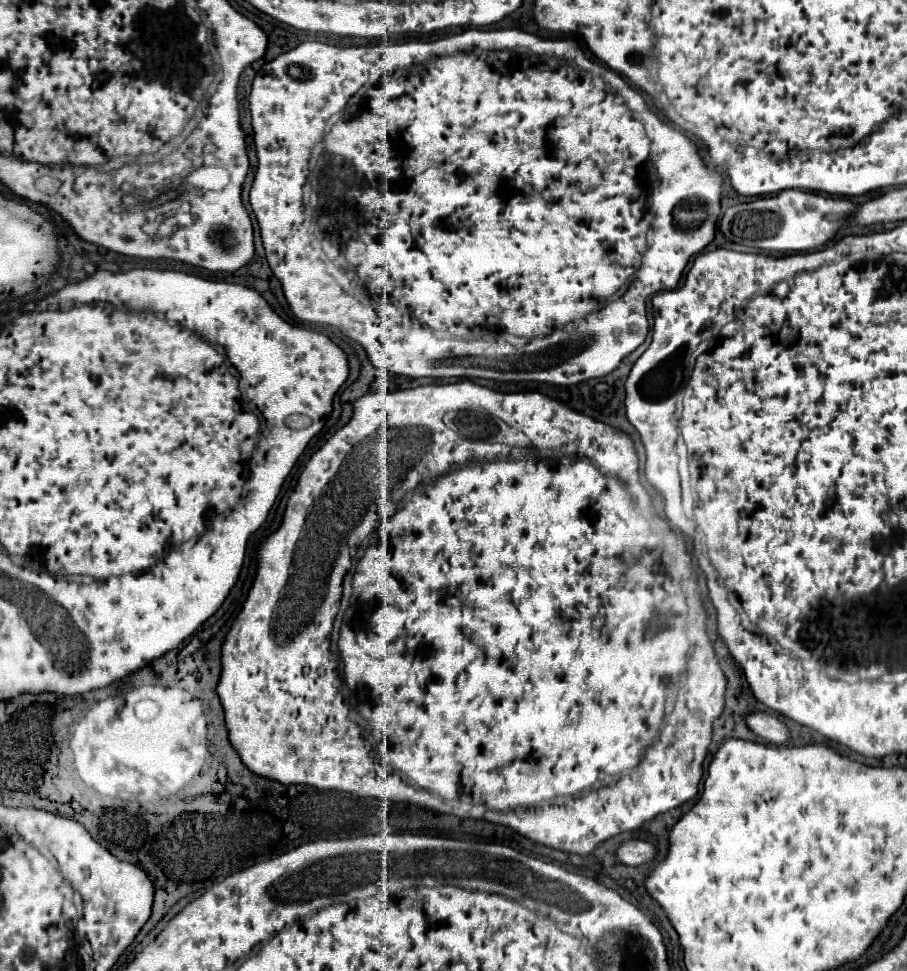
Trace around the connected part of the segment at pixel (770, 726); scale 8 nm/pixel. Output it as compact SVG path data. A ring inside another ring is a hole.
M766 712L746 714L744 722L756 736L760 736L762 740L766 740L770 744L782 746L788 740L788 728L778 718L768 716Z

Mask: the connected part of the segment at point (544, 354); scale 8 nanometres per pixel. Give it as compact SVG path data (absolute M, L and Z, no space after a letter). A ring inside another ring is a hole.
M469 28L461 33L442 36L431 42L423 42L420 39L391 42L388 37L372 39L338 36L326 32L310 33L315 34L315 39L312 41L316 42L302 42L300 46L296 46L286 54L280 54L272 62L264 62L264 58L257 60L259 69L262 67L262 70L258 72L256 78L254 78L256 71L252 66L241 75L244 86L249 86L254 79L252 92L248 98L250 112L252 112L252 126L251 123L245 125L244 119L241 120L241 126L246 133L250 161L250 171L243 184L242 200L250 218L253 218L251 220L255 254L262 252L262 256L265 257L264 248L266 248L266 260L274 276L282 282L284 296L292 312L300 320L314 322L314 324L328 324L328 326L338 324L338 328L346 328L342 332L366 348L368 358L378 370L402 374L408 378L422 378L422 376L490 378L500 382L534 380L534 382L570 386L570 384L578 384L590 378L610 374L626 354L630 354L644 342L648 334L648 320L646 320L648 296L654 296L656 290L658 292L674 290L678 286L690 256L700 252L706 244L712 242L716 220L720 216L722 178L702 162L702 158L696 152L696 144L690 138L686 138L682 132L674 130L672 126L664 124L656 114L652 114L644 98L640 96L640 92L636 92L632 86L614 88L614 76L618 76L618 80L626 84L624 78L620 74L614 74L602 64L594 64L586 56L586 49L580 40L574 36L551 39L536 34L526 34L519 28L490 30ZM359 91L362 96L366 96L366 104L378 104L378 108L366 108L366 112L374 116L374 122L362 122L362 112L365 108L359 103ZM630 110L638 114L638 120L632 116ZM648 154L652 154L650 160L658 170L657 188L652 194L653 201L650 205L654 216L648 210L648 198L642 190L642 172L646 170ZM257 164L258 170L254 176ZM456 328L464 328L462 332L464 336L453 334ZM502 332L528 338L528 342L524 346L514 346L508 340L504 340L504 334L500 336Z

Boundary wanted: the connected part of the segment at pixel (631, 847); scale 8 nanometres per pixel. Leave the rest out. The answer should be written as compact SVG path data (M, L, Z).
M638 838L632 840L624 840L618 850L616 850L616 858L618 862L626 864L626 866L640 866L648 860L652 860L656 854L656 846Z

